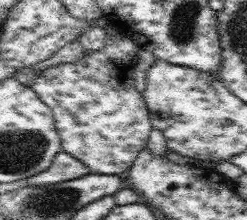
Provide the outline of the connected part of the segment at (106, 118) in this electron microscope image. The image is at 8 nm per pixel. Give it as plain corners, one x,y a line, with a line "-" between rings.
119,31
115,35
115,38
110,38
108,35
104,47
101,47
98,51
85,51
84,57
76,61
76,63
61,63
48,67
48,69
41,71
40,75
37,75
37,78
34,78
34,81
32,82
31,88
37,93
38,98
52,110
55,119
55,128
61,139
62,150
72,155
72,157
79,159
91,172
106,175
117,175
118,173
122,173
123,171
126,171
126,169
130,169
130,166
134,163
138,154
147,147
146,145
148,145
148,135
150,135
150,131
152,131
154,127
150,121
149,111
143,97
143,91
136,85
133,77
133,68
137,63
137,52
140,49
141,47
131,37
125,36

